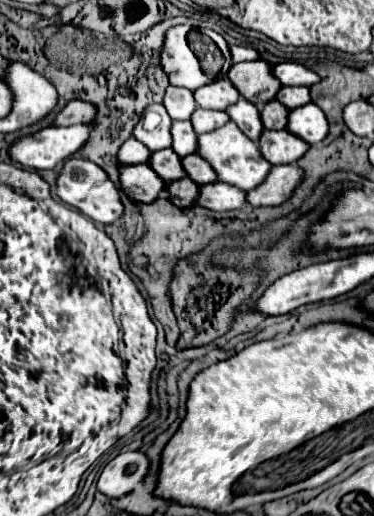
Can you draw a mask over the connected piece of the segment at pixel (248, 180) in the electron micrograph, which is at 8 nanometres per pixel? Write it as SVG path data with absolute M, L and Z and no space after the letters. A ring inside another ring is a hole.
M227 122L225 126L197 136L197 154L211 164L211 168L217 174L217 182L225 182L231 186L237 186L239 190L253 190L257 184L261 184L271 170L271 164L259 154L259 148L255 142L251 142L233 122Z

